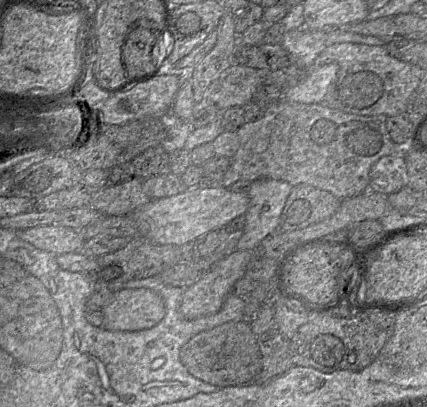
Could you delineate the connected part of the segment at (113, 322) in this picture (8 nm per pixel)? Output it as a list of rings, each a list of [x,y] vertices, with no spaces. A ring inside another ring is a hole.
[[[125,288],[115,293],[113,300],[104,308],[104,328],[112,331],[138,331],[157,325],[165,316],[162,297],[147,288]]]

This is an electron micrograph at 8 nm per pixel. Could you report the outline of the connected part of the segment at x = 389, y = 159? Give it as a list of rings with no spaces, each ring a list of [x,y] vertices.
[[[401,152],[383,156],[371,168],[369,191],[386,196],[406,186],[406,163]]]

